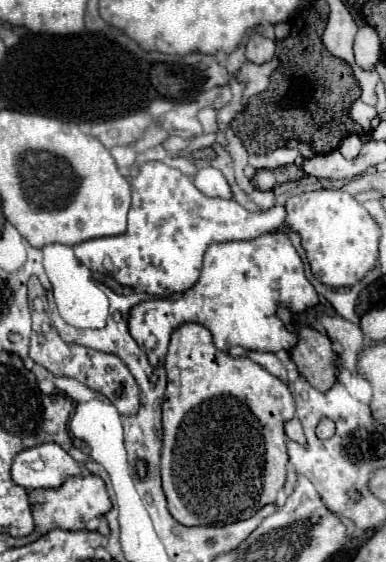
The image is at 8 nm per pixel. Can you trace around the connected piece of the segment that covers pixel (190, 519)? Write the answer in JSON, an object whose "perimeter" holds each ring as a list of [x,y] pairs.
{"perimeter":[[[182,323],[180,327],[174,329],[164,367],[166,367],[166,373],[168,373],[168,389],[166,389],[164,403],[162,403],[162,431],[164,431],[162,443],[164,445],[162,445],[160,473],[162,473],[162,489],[166,493],[168,509],[170,509],[172,517],[178,523],[188,525],[188,527],[190,525],[226,525],[226,523],[248,519],[258,509],[262,509],[264,505],[274,503],[276,501],[276,493],[284,487],[284,479],[286,479],[288,453],[286,453],[284,423],[294,417],[294,399],[292,399],[292,393],[290,393],[288,385],[284,385],[278,377],[270,375],[264,367],[256,365],[248,357],[232,357],[226,351],[216,349],[216,345],[212,343],[210,331],[204,325],[200,325],[200,323]]]}

